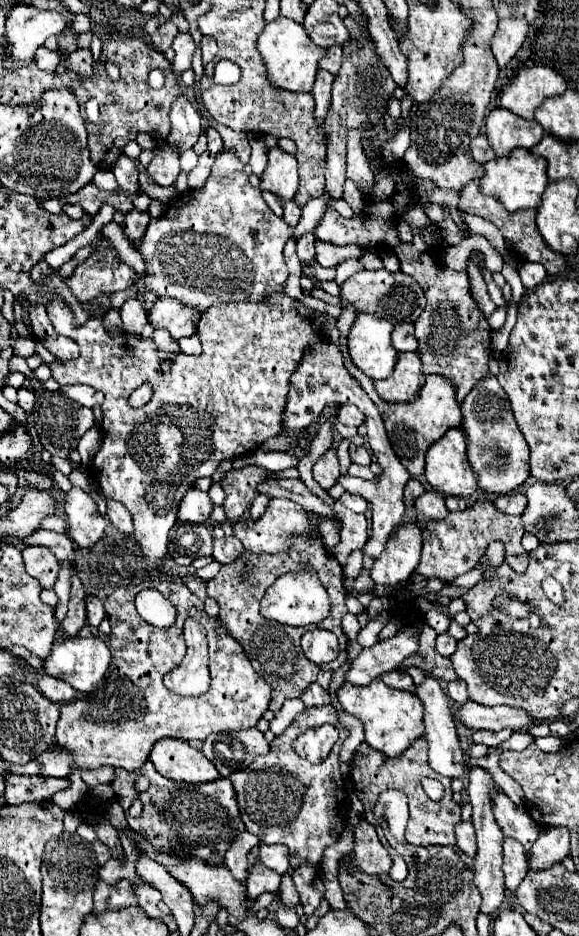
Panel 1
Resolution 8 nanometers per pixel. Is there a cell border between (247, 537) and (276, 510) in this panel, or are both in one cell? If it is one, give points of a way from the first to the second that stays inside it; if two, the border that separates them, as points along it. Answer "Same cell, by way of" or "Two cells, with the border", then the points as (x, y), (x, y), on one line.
Same cell, by way of (260, 541)

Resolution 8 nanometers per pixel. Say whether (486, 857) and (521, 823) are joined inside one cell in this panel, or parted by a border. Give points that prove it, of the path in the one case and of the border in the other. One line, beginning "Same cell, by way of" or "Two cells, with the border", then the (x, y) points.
Two cells, with the border (502, 792), (494, 796), (494, 814), (495, 817), (498, 819), (499, 825), (501, 825), (501, 827), (503, 828), (503, 833), (506, 836)

